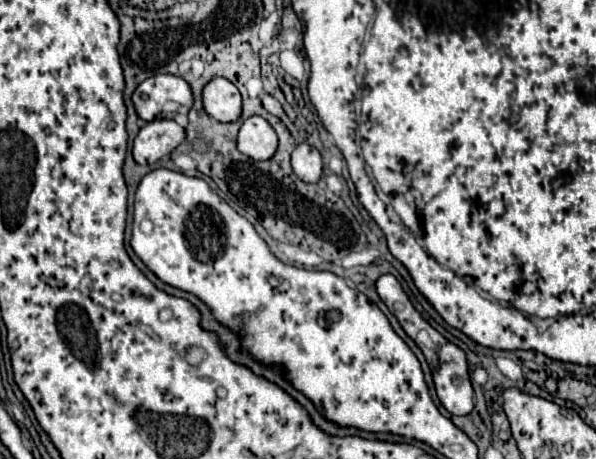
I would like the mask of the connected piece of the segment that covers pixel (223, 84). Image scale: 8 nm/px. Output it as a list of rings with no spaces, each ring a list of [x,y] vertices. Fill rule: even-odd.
[[[213,78],[203,90],[203,104],[209,116],[219,122],[235,122],[241,116],[241,92],[227,78]]]

